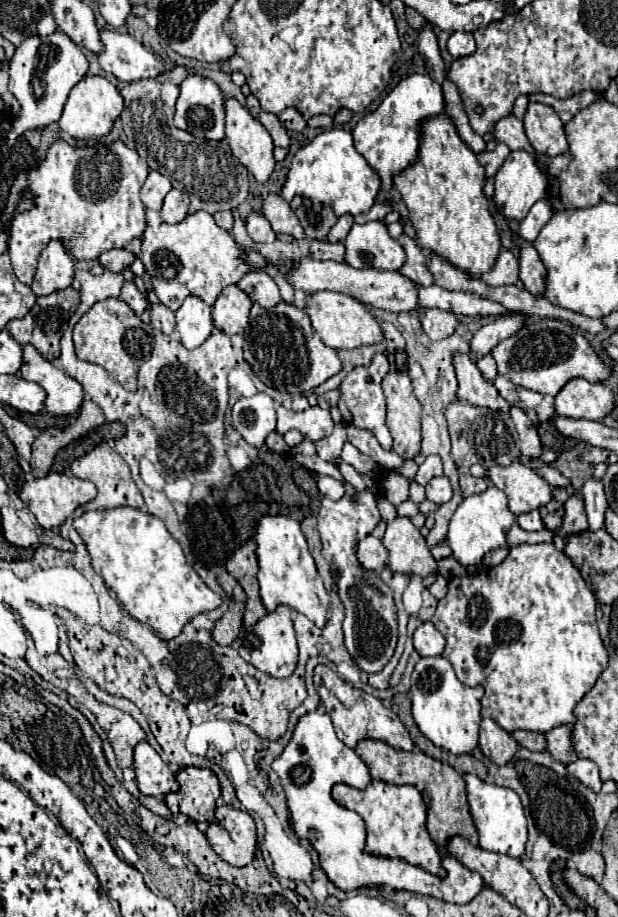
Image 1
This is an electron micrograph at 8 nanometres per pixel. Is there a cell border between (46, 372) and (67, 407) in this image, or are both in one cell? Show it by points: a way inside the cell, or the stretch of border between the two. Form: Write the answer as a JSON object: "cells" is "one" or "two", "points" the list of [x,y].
{"cells":"one","points":[[55,391]]}

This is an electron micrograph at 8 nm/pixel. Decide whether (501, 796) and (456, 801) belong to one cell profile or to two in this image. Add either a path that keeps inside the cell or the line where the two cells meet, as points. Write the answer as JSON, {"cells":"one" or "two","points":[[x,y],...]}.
{"cells":"two","points":[[462,774],[466,782],[470,813],[478,830],[479,846]]}

